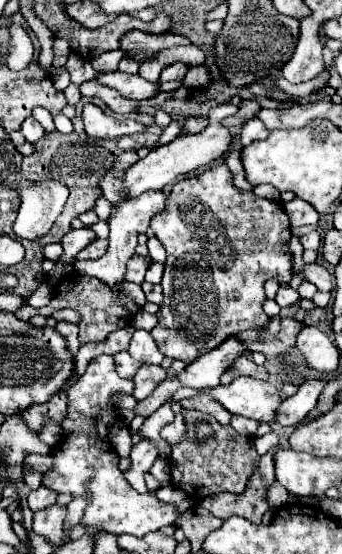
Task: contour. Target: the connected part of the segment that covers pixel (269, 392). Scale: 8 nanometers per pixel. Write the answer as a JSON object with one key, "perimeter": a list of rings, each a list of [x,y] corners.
{"perimeter":[[[237,377],[229,385],[213,387],[211,397],[217,399],[229,413],[237,413],[259,423],[271,423],[277,417],[277,407],[281,405],[281,395],[269,381]]]}

